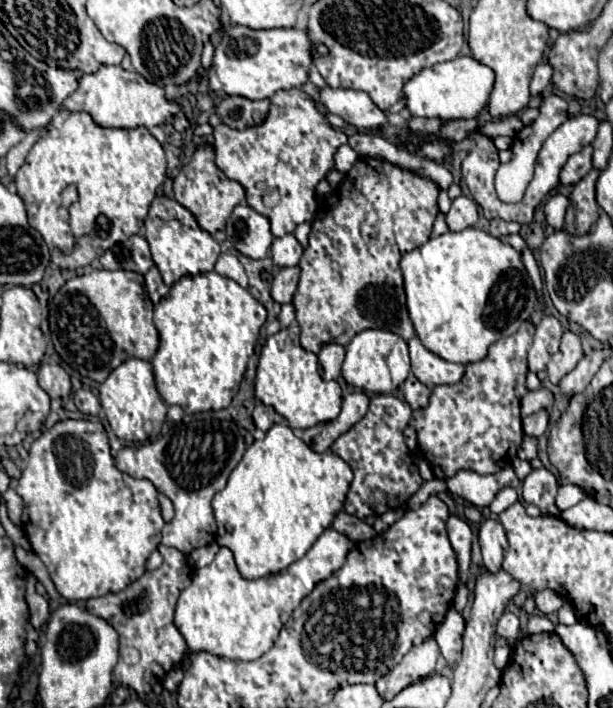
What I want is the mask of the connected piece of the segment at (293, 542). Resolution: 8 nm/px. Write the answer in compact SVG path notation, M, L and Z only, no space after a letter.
M275 424L267 430L265 440L255 440L237 468L231 472L227 486L215 494L213 512L219 528L219 546L227 546L237 562L243 578L255 580L269 574L277 574L303 558L313 542L333 524L337 512L343 510L343 502L351 484L353 472L337 454L329 450L319 454L299 440L289 426Z

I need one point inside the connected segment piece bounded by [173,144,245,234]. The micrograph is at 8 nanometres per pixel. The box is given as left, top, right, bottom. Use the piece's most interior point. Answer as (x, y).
(201, 187)

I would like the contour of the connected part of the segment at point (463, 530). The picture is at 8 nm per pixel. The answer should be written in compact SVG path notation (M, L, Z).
M451 514L447 520L447 534L459 562L459 586L463 586L471 564L471 528L463 518Z

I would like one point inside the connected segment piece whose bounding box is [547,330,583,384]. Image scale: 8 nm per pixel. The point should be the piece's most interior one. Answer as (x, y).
(570, 353)

